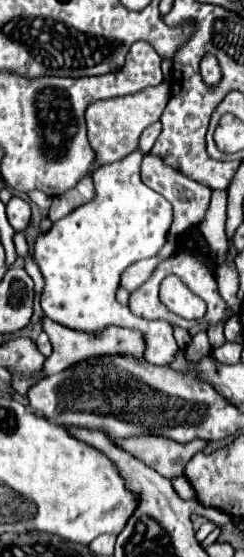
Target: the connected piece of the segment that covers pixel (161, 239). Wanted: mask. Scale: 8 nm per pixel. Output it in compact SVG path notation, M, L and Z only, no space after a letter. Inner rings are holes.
M133 151L131 155L127 155L121 161L99 167L93 173L93 181L95 181L95 189L97 189L95 197L87 205L81 205L67 217L56 221L49 231L41 232L34 246L37 244L49 245L49 249L34 249L33 259L45 277L41 307L49 319L53 319L55 323L59 323L63 327L83 331L83 333L93 333L93 335L101 333L103 329L107 329L111 325L141 331L143 339L145 339L143 359L153 365L171 365L175 355L179 353L179 347L173 339L173 327L159 319L157 321L137 319L129 311L129 307L123 307L115 299L119 281L121 281L121 273L127 269L127 265L133 265L139 259L155 257L161 251L161 247L165 245L167 233L169 233L169 227L173 221L171 203L165 201L161 195L157 195L153 189L149 189L141 181L141 175L139 175L141 159L143 159L143 155L139 151Z

